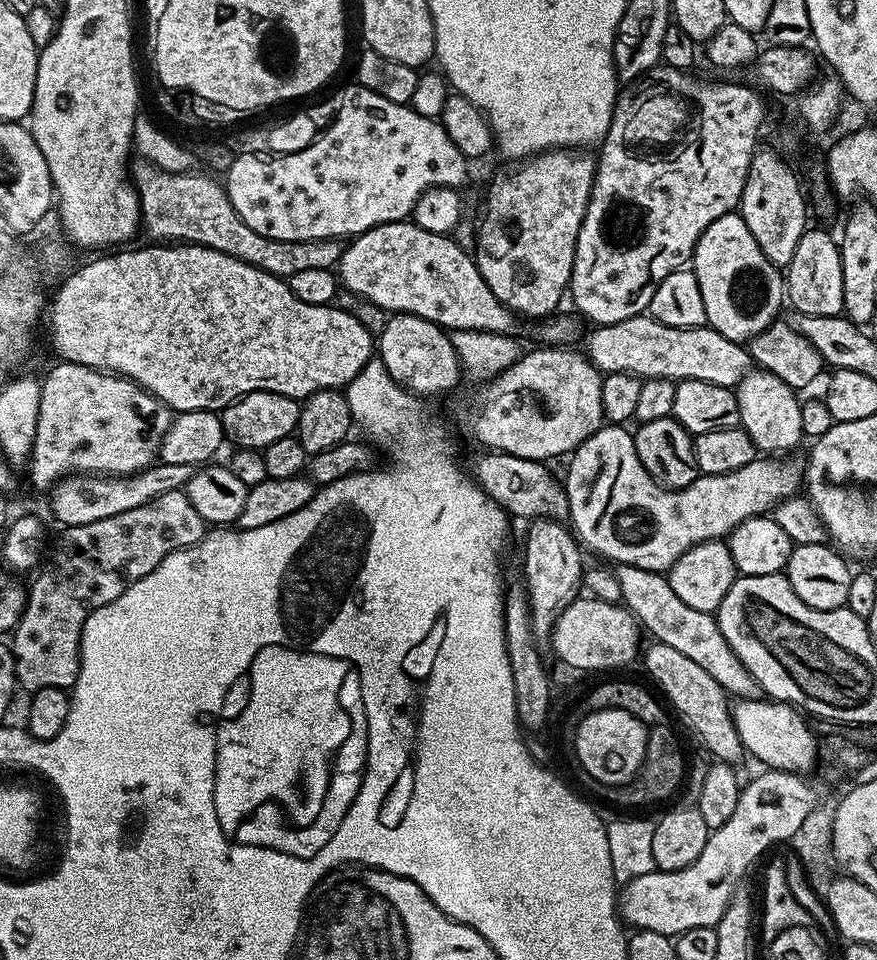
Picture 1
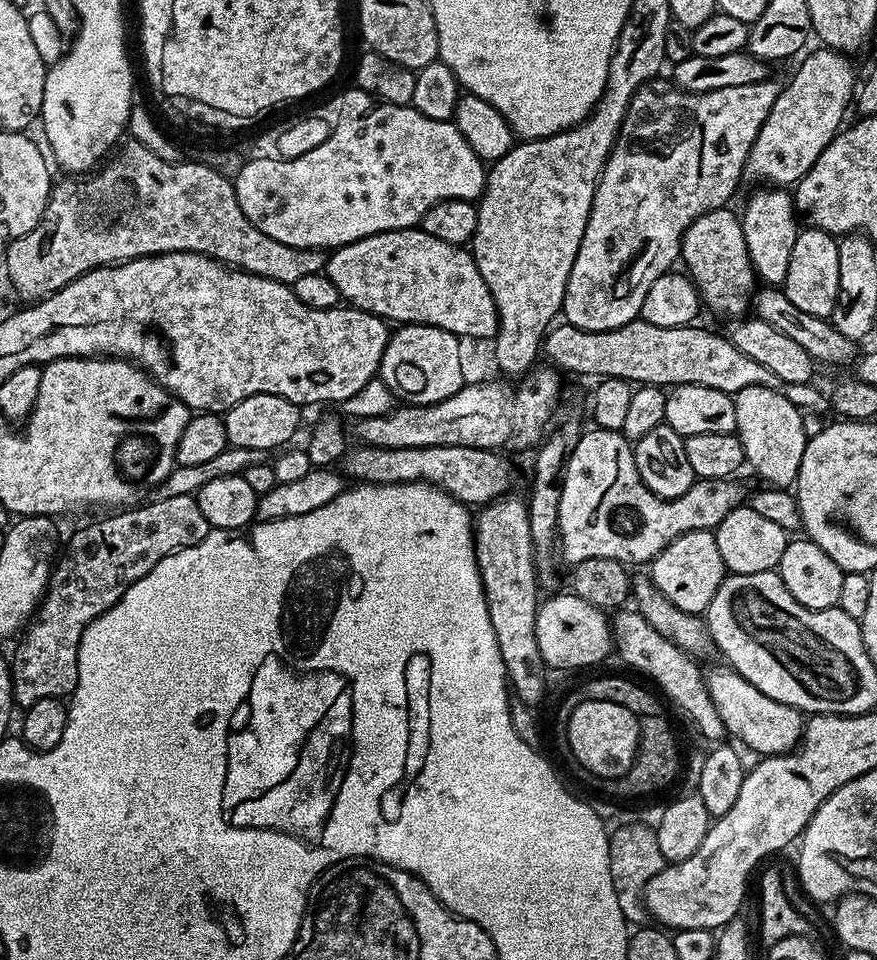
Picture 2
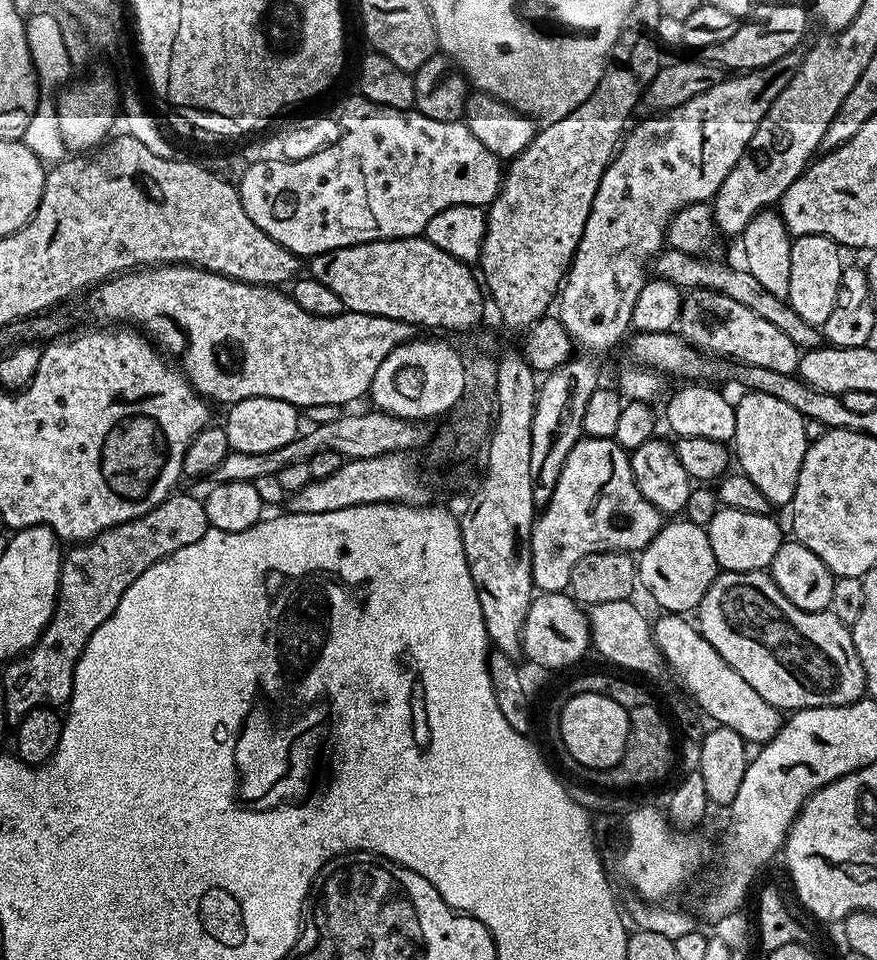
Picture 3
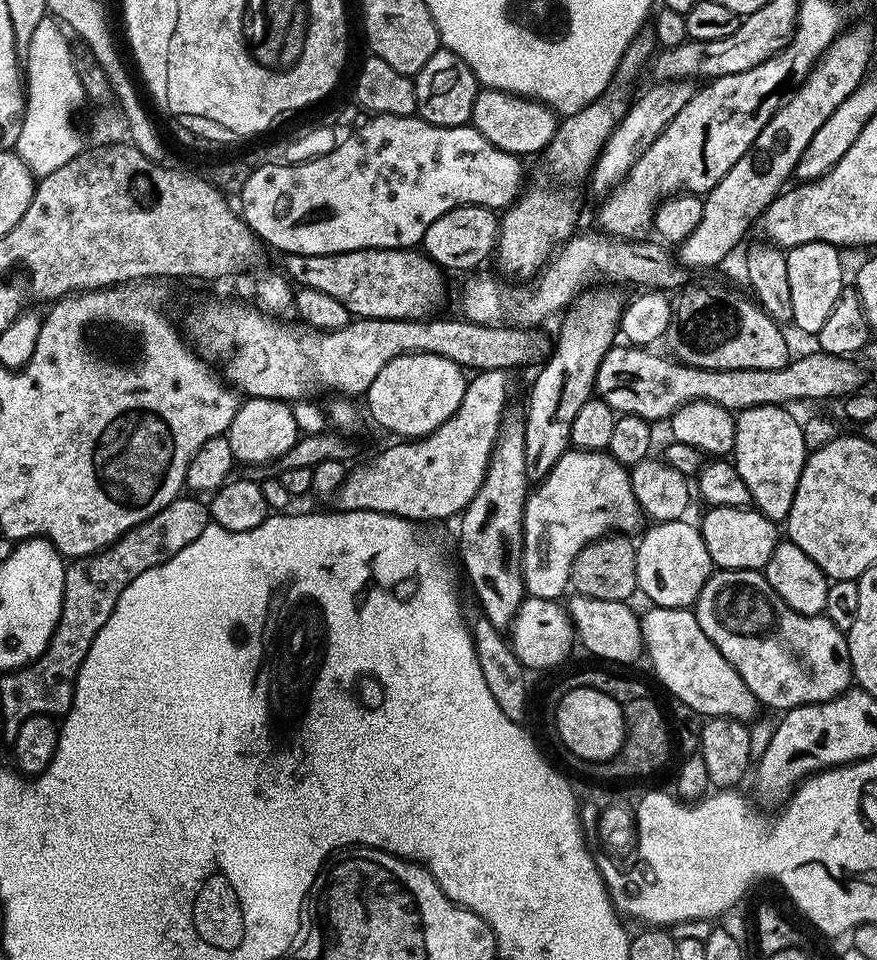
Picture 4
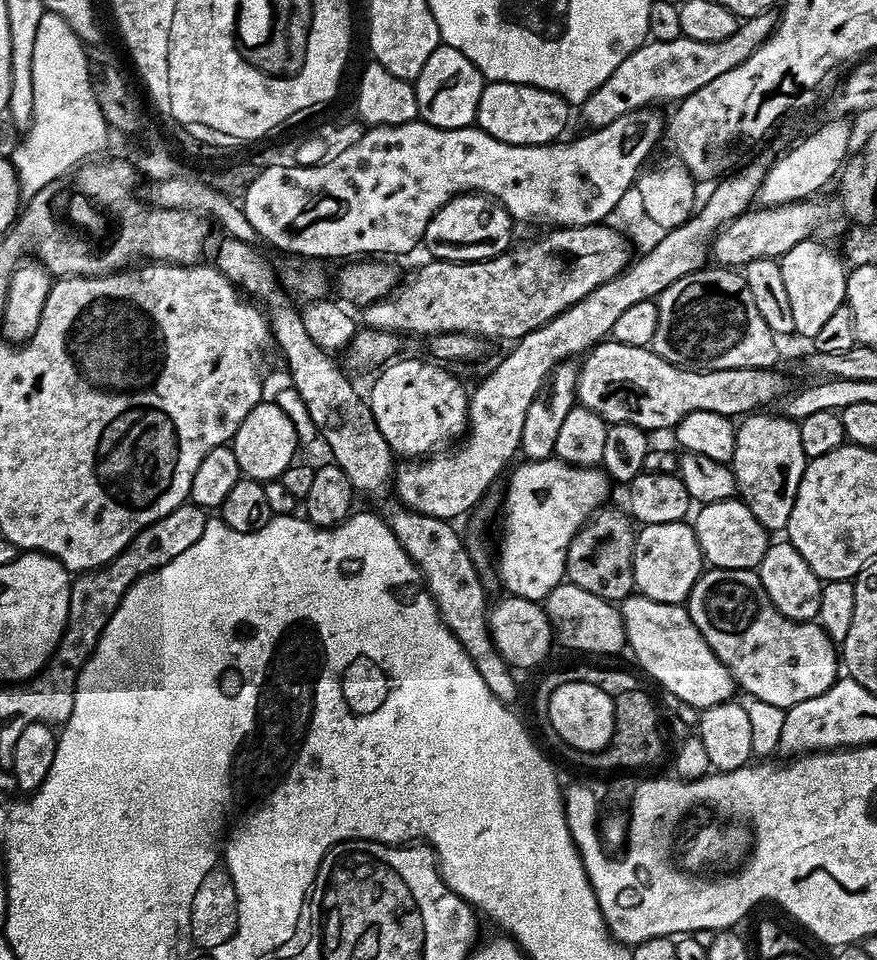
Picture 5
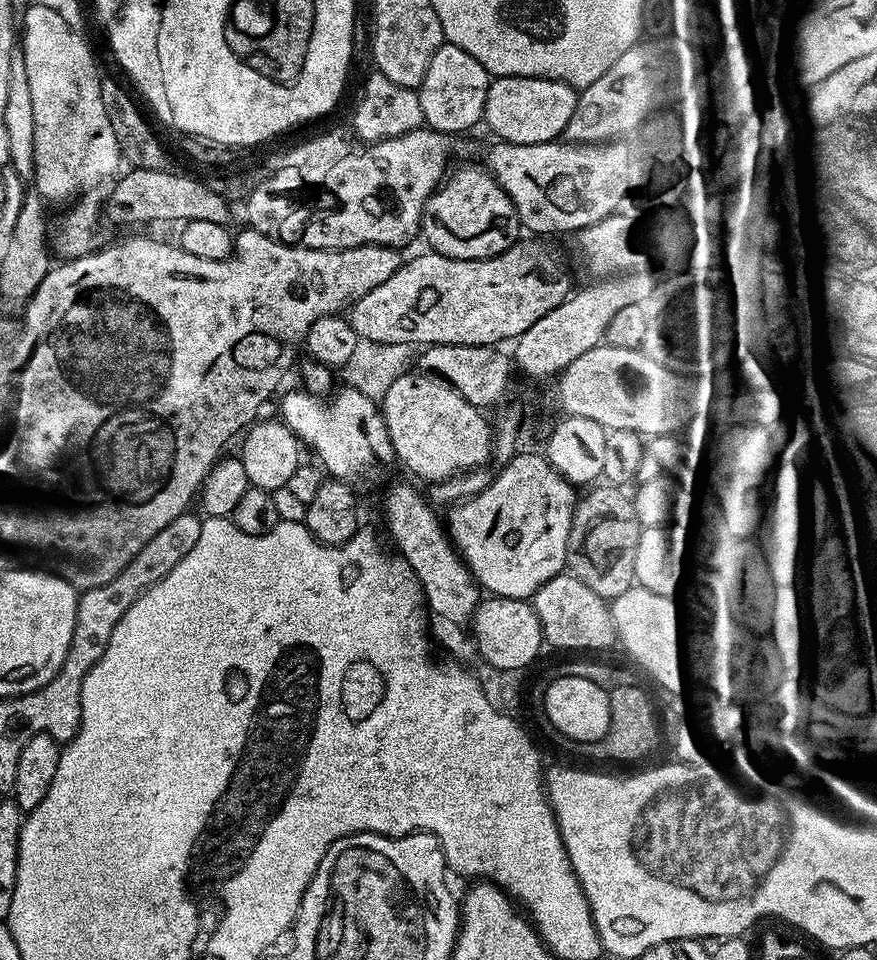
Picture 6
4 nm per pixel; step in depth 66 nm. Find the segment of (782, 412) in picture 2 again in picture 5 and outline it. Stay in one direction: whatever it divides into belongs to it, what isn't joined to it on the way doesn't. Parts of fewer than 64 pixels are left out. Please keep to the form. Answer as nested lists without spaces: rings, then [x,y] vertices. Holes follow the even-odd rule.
[[[764,410],[749,414],[739,421],[736,445],[730,461],[736,475],[739,499],[758,518],[769,533],[787,529],[790,510],[794,510],[794,498],[798,498],[798,482],[802,482],[806,457],[802,450],[800,425],[783,414],[767,416]]]

